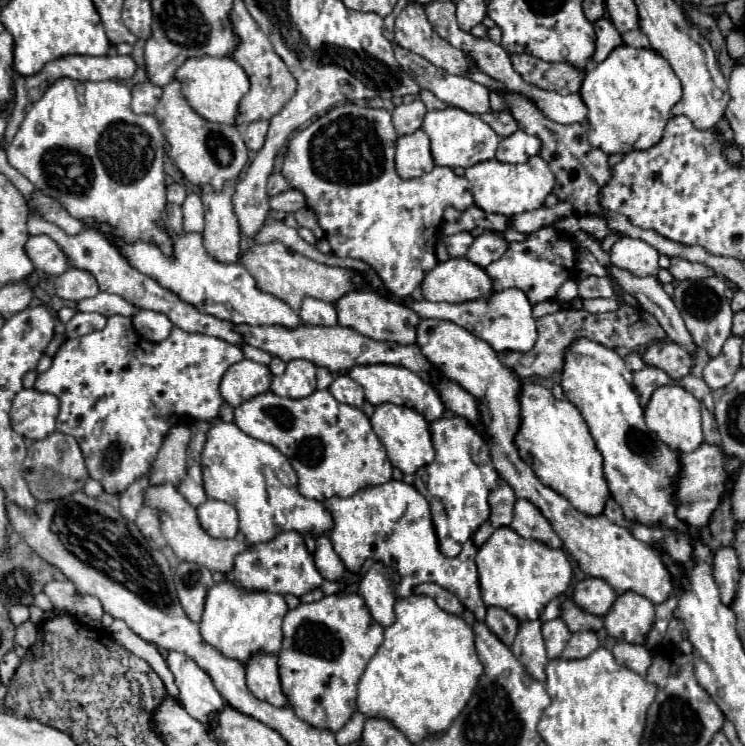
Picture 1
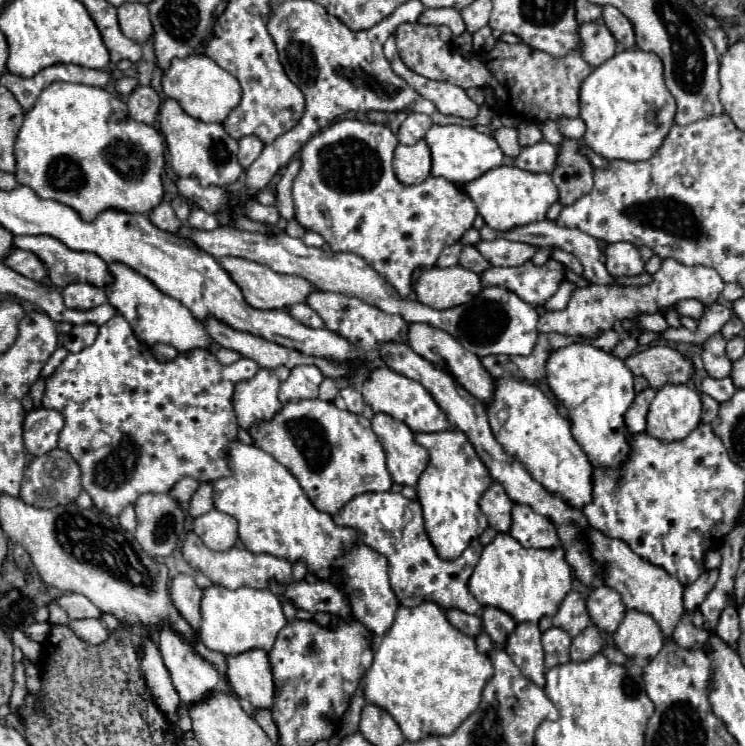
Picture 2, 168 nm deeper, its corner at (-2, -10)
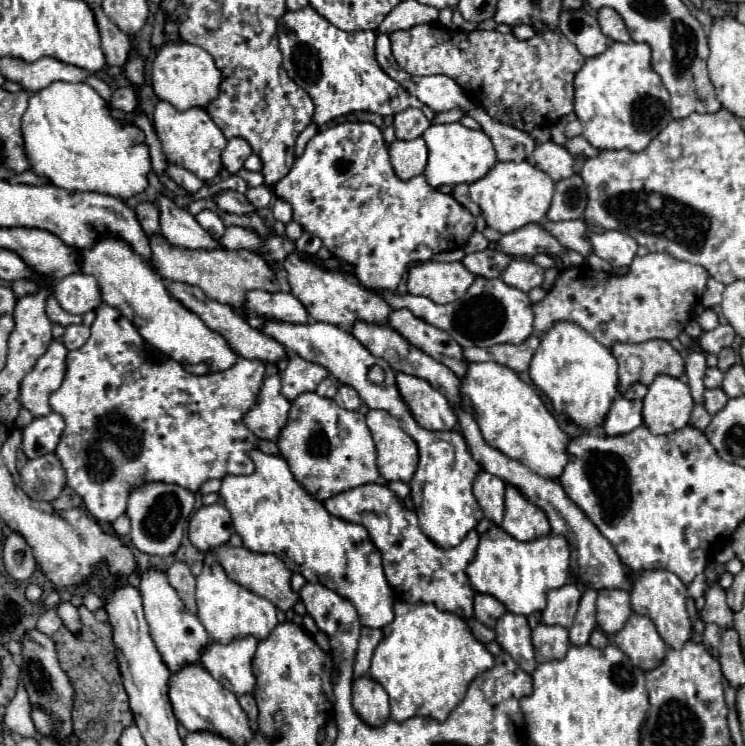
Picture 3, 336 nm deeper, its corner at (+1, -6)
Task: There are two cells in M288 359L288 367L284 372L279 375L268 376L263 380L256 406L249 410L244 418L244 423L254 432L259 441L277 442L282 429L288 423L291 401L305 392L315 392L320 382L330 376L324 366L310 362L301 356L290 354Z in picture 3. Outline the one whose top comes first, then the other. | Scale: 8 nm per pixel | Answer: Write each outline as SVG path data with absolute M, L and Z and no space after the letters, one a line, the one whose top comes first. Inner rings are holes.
M290 354L288 359L288 367L279 374L281 392L288 400L295 400L305 392L315 392L320 382L330 376L324 366L301 356Z
M279 375L268 376L263 380L256 406L247 412L244 423L259 441L277 442L288 423L290 408L291 400L281 392Z

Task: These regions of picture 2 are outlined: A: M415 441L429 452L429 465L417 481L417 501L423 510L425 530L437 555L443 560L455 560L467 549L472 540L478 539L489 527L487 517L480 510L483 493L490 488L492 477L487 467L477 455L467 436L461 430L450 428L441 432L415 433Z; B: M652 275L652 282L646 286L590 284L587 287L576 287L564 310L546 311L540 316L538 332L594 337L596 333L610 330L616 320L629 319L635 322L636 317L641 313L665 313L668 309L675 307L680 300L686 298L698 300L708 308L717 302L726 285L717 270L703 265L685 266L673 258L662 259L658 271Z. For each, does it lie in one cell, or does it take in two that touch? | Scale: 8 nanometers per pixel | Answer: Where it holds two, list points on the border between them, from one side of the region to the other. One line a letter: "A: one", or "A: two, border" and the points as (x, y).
A: one
B: one

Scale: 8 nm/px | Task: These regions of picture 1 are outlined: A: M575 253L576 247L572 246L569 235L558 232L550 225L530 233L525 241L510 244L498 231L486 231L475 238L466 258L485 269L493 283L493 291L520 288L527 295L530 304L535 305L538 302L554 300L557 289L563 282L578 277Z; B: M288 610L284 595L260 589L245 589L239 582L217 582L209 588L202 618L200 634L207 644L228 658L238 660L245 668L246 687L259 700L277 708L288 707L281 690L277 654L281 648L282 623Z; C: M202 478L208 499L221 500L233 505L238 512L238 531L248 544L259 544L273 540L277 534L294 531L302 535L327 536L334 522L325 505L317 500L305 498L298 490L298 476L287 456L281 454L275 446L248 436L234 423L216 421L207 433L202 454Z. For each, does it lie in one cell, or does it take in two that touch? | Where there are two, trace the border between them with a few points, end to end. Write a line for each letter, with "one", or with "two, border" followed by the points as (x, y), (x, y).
A: two, border (509, 244), (504, 254), (489, 263), (485, 268)
B: two, border (276, 654), (259, 649), (244, 664)
C: one

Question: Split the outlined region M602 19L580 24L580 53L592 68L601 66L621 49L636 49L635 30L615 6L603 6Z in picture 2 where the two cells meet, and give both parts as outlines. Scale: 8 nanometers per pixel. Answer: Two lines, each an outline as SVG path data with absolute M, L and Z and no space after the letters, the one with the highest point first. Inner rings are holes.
M603 6L601 21L613 34L621 49L636 49L635 30L629 18L615 6Z
M601 20L580 24L579 37L583 61L593 69L607 62L620 49L615 37Z

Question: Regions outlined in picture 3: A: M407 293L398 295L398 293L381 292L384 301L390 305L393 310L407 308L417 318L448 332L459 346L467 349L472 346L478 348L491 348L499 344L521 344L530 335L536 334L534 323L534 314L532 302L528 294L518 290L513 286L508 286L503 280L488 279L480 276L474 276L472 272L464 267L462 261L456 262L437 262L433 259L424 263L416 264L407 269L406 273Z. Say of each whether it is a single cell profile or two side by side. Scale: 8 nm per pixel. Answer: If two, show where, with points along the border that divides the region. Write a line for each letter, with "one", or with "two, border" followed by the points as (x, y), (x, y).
A: two, border (477, 276), (460, 297), (448, 303), (437, 303), (424, 295), (407, 293)

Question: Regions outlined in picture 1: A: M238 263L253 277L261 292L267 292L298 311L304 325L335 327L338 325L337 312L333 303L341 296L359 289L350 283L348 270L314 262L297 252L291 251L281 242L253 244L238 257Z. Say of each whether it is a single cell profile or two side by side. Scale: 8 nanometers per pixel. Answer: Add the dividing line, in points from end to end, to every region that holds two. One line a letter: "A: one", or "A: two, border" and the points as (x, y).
A: two, border (332, 304), (316, 297), (306, 296), (301, 301), (300, 308), (297, 310)

